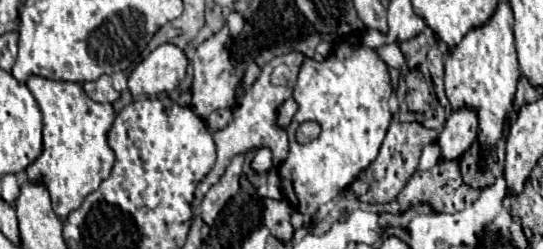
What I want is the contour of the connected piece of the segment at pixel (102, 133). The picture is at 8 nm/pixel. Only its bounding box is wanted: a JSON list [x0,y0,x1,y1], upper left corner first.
[26,77,116,221]

